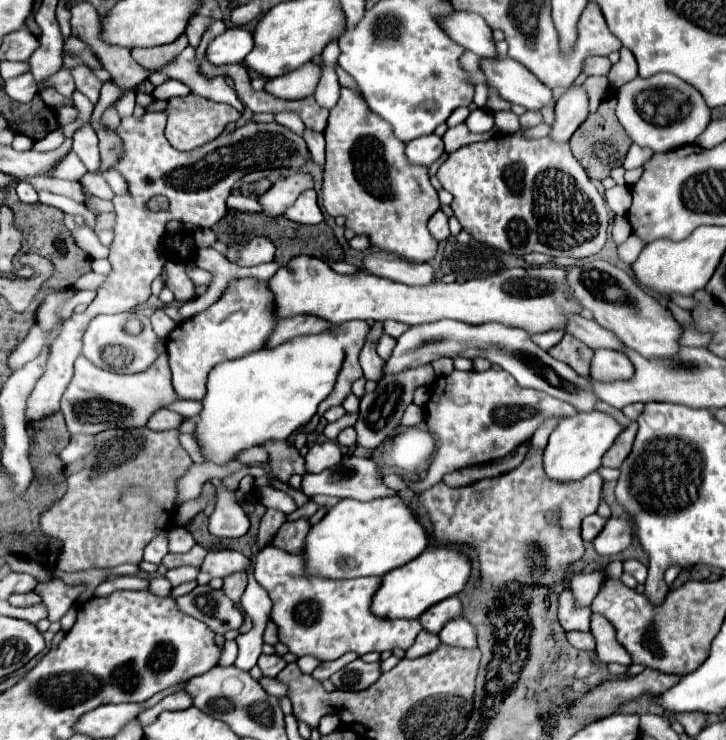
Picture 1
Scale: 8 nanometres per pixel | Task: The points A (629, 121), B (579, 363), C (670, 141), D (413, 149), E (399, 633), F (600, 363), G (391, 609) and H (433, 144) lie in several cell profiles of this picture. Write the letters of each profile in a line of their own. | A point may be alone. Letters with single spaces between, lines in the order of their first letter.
A C
B
D H
E
F
G

